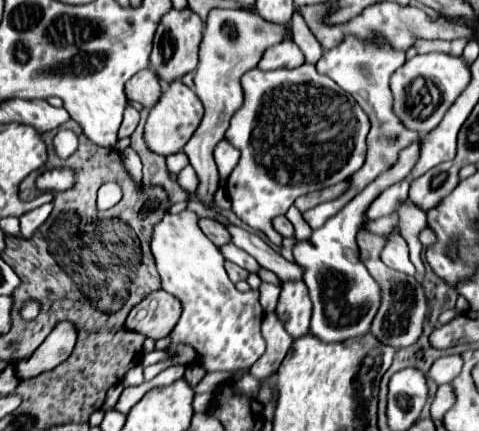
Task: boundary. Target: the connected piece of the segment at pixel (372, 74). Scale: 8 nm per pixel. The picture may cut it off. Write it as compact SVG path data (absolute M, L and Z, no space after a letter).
M344 36L344 40L336 48L326 50L322 54L322 58L316 62L316 70L320 74L332 78L344 92L348 92L360 104L360 108L364 108L364 112L370 118L370 132L368 132L368 150L366 150L364 166L360 168L360 172L356 172L348 178L348 190L342 196L338 196L336 200L324 202L324 204L304 212L304 220L312 228L324 226L324 222L328 218L332 218L334 214L338 214L344 208L344 204L348 204L348 200L352 200L372 180L376 180L380 174L384 174L388 168L392 168L392 164L396 164L396 160L398 160L398 154L404 148L408 148L408 144L418 140L418 134L404 128L404 124L400 124L400 118L392 112L390 76L396 72L396 68L404 66L404 62L406 62L406 52L392 48L384 40L368 40L366 42L366 40L360 40L358 36Z

